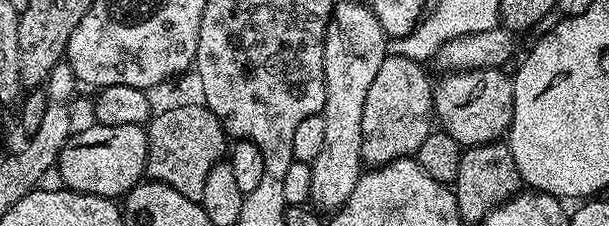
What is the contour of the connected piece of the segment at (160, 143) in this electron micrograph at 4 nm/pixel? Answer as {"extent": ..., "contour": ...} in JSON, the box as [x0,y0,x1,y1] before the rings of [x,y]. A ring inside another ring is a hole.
{"extent":[146,104,229,202],"contour":[[[206,104],[175,105],[172,109],[163,109],[152,116],[147,131],[147,171],[146,176],[160,181],[173,191],[181,191],[185,199],[202,202],[205,191],[205,179],[209,171],[224,160],[229,149],[228,130],[219,121],[219,117]]]}

